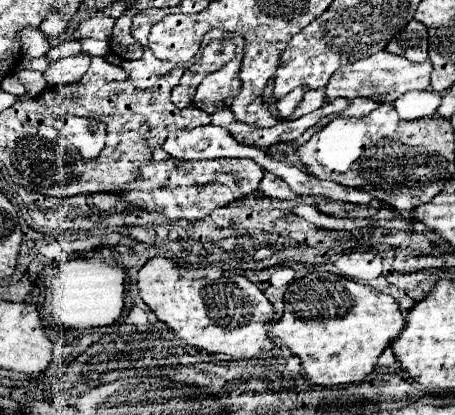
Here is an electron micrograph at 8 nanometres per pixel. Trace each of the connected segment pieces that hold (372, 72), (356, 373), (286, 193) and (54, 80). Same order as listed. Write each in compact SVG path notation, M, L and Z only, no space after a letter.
M383 50L383 52L377 52L363 60L357 60L353 64L345 64L345 66L337 68L337 72L327 82L325 98L327 98L327 102L333 102L335 98L353 100L357 96L363 96L363 98L371 98L375 102L391 102L409 90L429 90L431 88L429 74L431 74L429 60L421 62L421 64L413 64L401 56L395 56L395 54L389 54L387 50Z
M311 272L289 284L283 318L271 322L271 334L301 358L301 366L313 384L331 388L363 382L403 326L405 320L393 296L331 272Z
M263 178L259 188L263 190L263 194L267 194L271 198L279 198L279 200L293 200L299 196L281 178Z
M89 54L61 58L61 60L51 62L49 70L43 72L43 76L45 76L47 84L51 84L51 86L73 84L73 82L79 82L83 78L83 74L89 70L89 64L91 64Z

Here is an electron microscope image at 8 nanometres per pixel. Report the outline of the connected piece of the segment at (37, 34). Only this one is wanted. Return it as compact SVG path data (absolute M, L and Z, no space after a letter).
M21 30L21 56L39 58L49 52L49 42L41 30Z

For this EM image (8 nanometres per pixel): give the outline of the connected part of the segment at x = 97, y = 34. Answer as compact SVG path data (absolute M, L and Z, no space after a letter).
M97 10L89 20L85 20L85 22L73 32L73 38L75 38L75 40L81 40L81 38L109 40L111 30L113 30L113 24L115 24L113 18L107 18L107 16L99 14L99 10Z

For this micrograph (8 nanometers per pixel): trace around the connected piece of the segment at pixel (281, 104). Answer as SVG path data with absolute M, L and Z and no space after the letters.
M295 88L295 90L291 90L287 96L283 96L283 98L279 98L277 100L277 108L279 108L279 116L281 118L287 118L297 106L299 106L299 102L303 100L303 94L305 94L305 88Z

